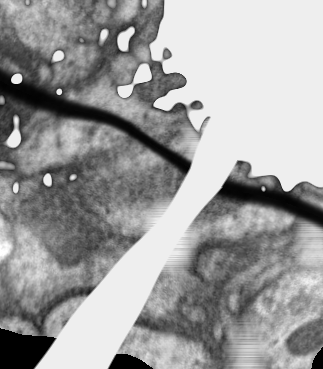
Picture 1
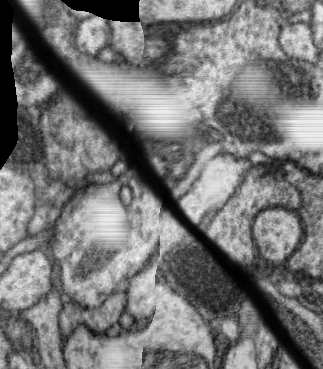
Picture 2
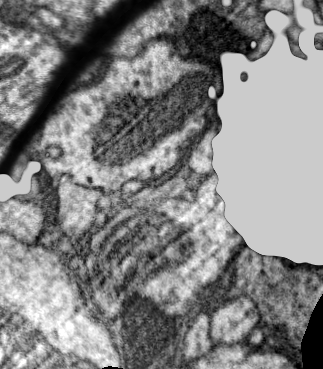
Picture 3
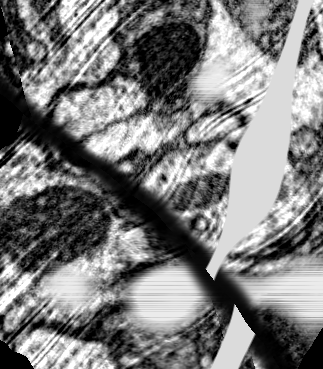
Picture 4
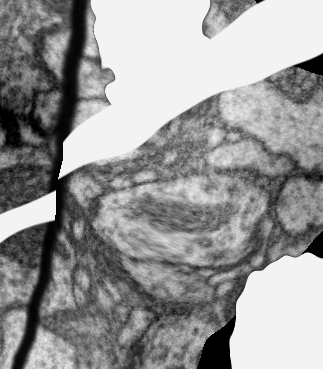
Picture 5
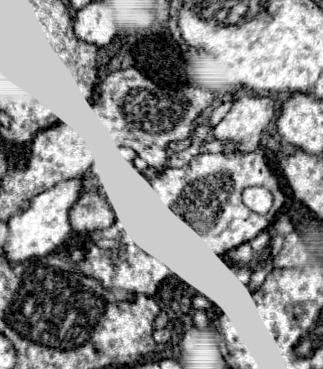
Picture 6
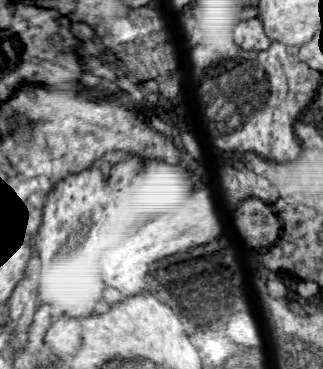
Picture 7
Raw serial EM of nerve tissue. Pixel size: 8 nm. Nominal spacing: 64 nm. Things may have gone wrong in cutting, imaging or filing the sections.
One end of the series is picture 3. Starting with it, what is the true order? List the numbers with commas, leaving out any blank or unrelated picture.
3, 1, 6, 5, 4, 2, 7

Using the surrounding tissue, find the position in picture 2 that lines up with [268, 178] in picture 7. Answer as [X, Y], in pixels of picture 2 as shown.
[301, 189]

